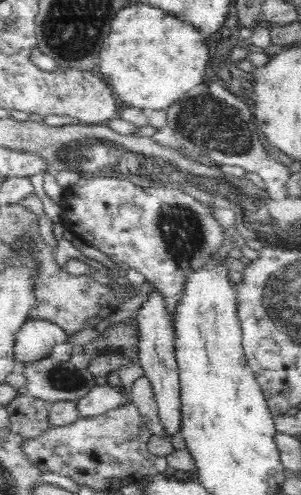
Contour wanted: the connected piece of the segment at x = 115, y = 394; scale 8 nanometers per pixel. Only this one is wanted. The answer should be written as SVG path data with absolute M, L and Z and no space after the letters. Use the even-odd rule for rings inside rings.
M109 384L98 385L75 404L76 413L78 419L94 418L126 402L130 400L127 400L126 395L118 389Z

